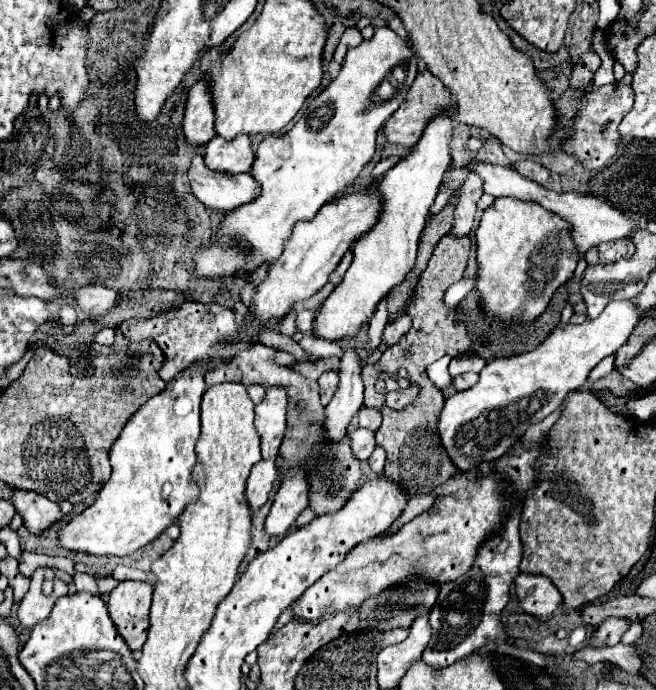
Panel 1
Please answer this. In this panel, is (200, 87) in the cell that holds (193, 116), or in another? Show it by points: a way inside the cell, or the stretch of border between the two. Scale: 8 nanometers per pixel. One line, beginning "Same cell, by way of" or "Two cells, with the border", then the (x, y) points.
Same cell, by way of (199, 110)

